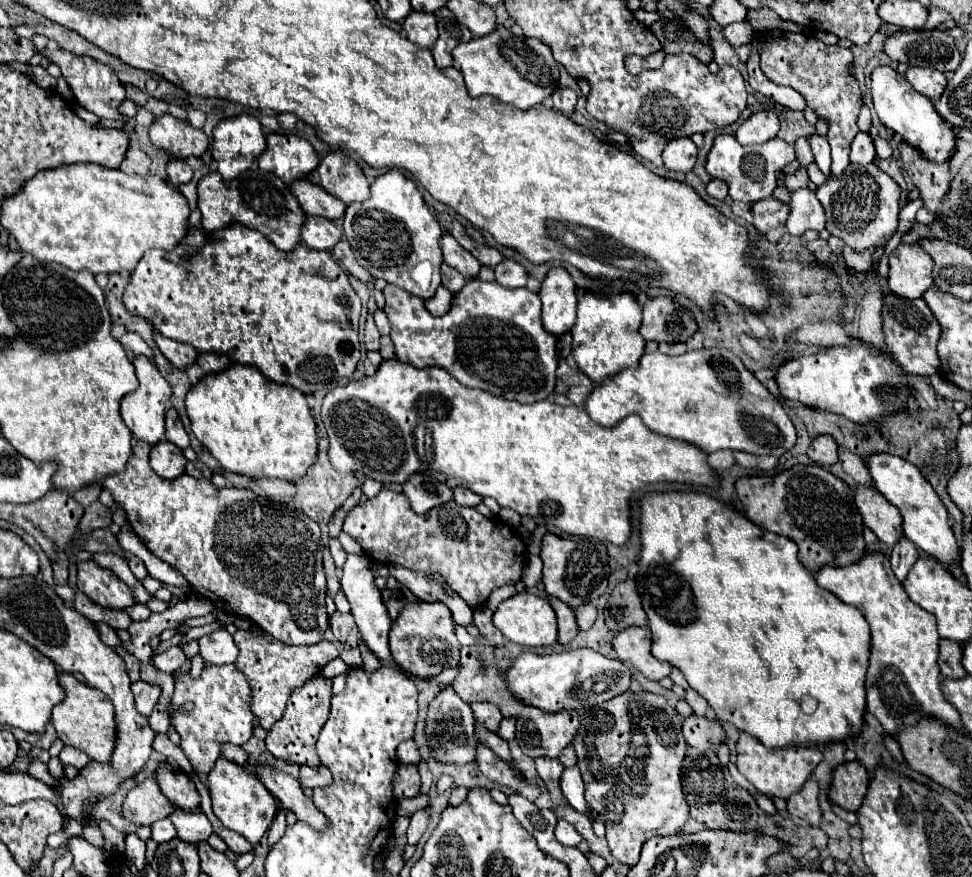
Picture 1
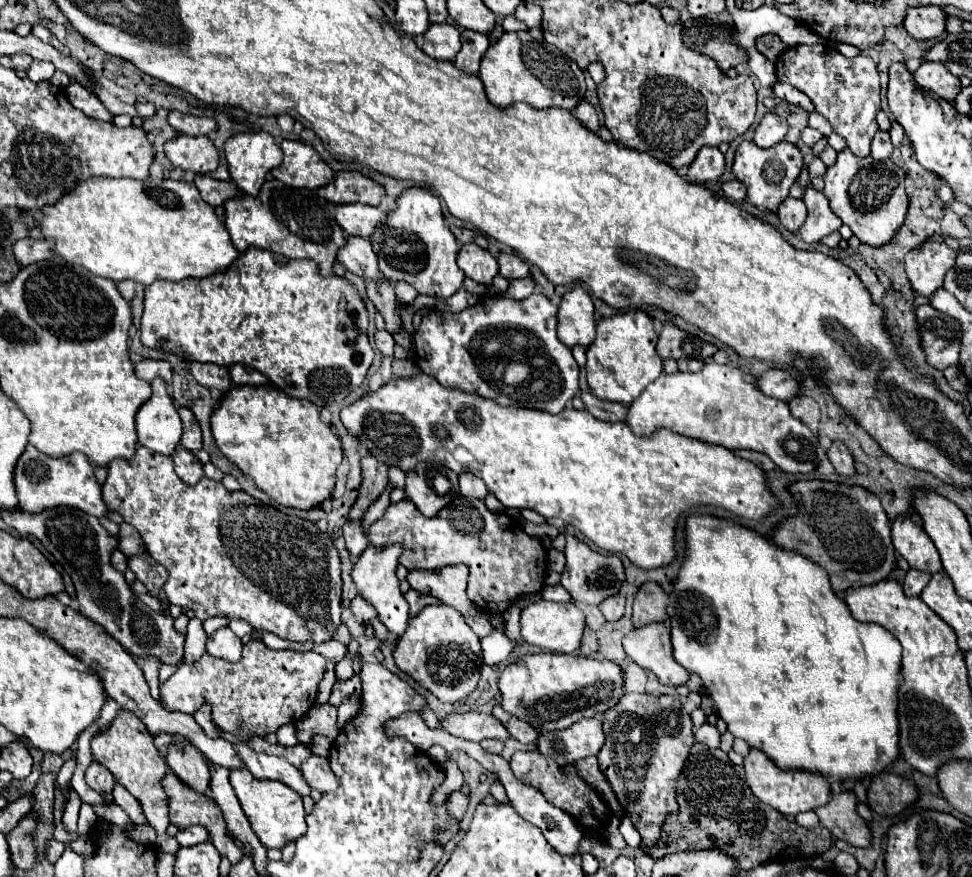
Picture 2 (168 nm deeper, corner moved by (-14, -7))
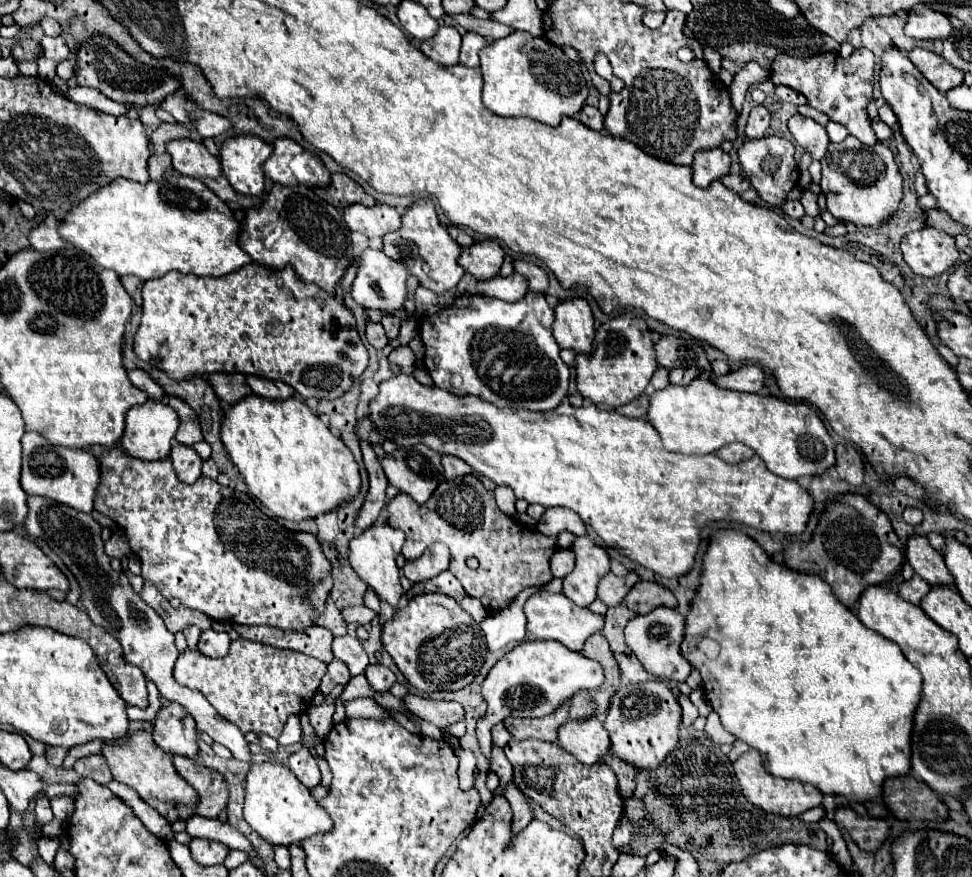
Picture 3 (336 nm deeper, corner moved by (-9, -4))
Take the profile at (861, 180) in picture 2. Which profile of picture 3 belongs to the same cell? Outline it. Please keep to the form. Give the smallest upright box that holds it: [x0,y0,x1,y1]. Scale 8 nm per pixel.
[822,138,902,230]

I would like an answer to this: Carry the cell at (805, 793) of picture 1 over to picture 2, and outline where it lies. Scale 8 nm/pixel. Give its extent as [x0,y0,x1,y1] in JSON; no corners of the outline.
[815,791,871,847]

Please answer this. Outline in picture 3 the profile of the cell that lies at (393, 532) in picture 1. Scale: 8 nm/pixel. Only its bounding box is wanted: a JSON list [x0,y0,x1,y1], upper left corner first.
[388,476,556,612]

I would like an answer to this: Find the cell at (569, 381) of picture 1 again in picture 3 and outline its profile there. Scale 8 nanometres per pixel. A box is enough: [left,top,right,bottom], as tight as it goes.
[616,394,648,418]

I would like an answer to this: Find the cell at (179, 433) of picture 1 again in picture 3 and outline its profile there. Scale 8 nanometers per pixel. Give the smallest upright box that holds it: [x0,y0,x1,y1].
[168,396,202,446]

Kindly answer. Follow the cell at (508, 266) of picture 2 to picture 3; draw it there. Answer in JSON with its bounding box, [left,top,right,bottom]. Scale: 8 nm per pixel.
[512,260,548,292]

